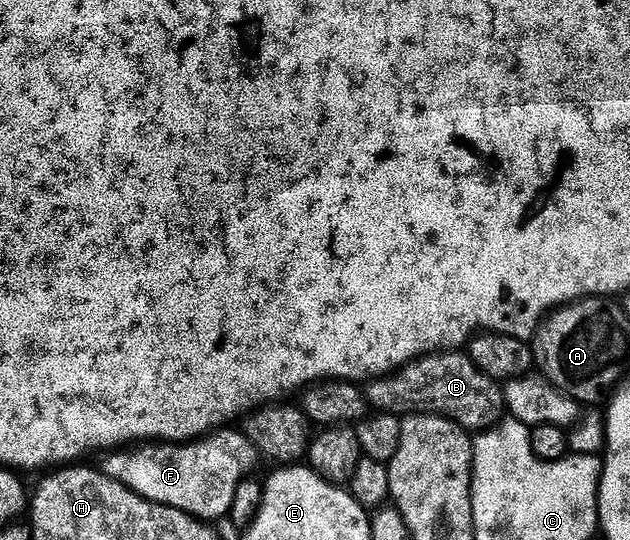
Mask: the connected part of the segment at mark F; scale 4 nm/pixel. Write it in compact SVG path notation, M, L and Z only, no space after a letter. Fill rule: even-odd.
M223 427L201 439L185 443L173 441L142 443L137 447L122 447L117 451L107 452L105 455L107 455L106 462L101 462L100 468L112 479L116 479L116 483L124 483L124 487L136 491L136 495L152 503L176 507L207 523L214 523L217 517L218 521L231 512L237 488L251 472L249 471L250 464L253 463L254 457L256 458L256 450L245 432L238 430L237 433L234 427Z

